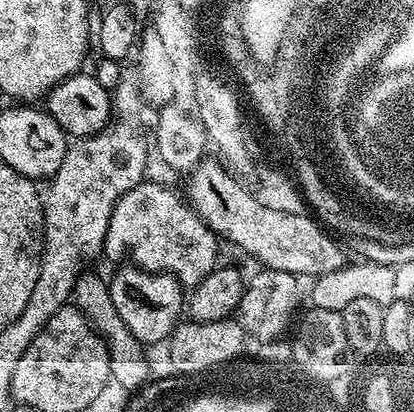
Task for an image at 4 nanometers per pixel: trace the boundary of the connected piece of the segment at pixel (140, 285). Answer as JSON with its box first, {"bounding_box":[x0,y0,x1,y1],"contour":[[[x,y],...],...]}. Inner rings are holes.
{"bounding_box":[109,263,185,347],"contour":[[[123,263],[112,277],[109,277],[113,307],[125,322],[125,327],[144,347],[151,347],[160,341],[166,342],[185,313],[185,289],[175,277],[168,273],[150,273],[134,263]]]}

